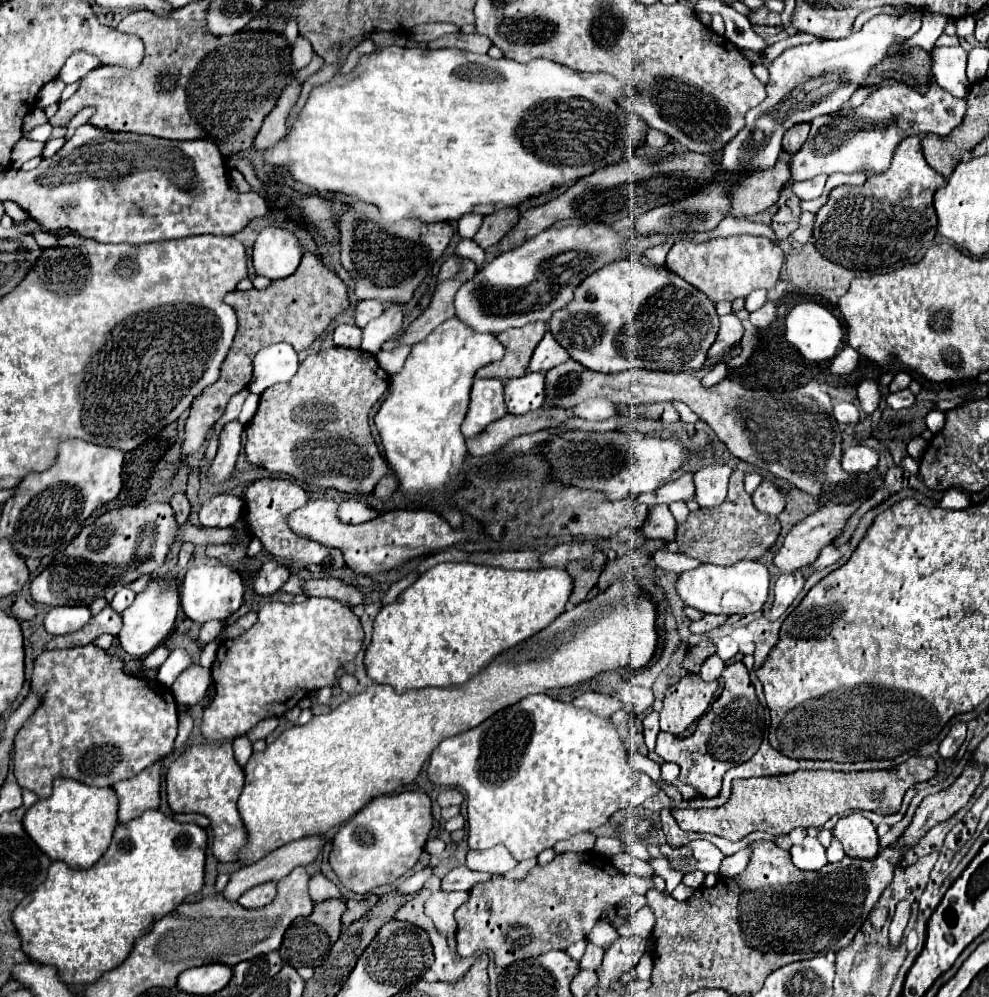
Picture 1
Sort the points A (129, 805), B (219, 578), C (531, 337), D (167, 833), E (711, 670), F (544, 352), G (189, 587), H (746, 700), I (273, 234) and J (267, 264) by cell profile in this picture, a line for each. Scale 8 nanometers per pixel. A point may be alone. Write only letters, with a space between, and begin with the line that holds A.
A
B G
C
D
E
F
H
I J

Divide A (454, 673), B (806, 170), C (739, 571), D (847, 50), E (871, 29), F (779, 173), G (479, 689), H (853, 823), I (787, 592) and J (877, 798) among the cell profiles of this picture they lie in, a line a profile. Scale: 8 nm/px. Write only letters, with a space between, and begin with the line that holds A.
A
B
C
D E
F
G
H
I
J

